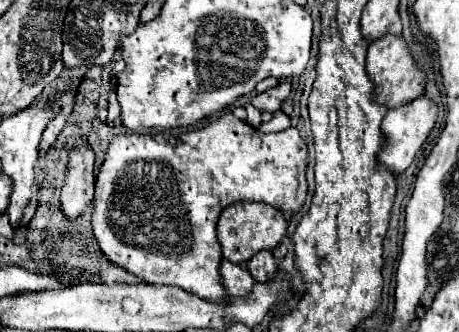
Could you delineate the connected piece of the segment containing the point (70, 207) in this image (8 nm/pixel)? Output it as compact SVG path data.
M77 146L69 154L69 172L61 188L61 208L67 222L77 220L93 202L95 154L91 146Z

